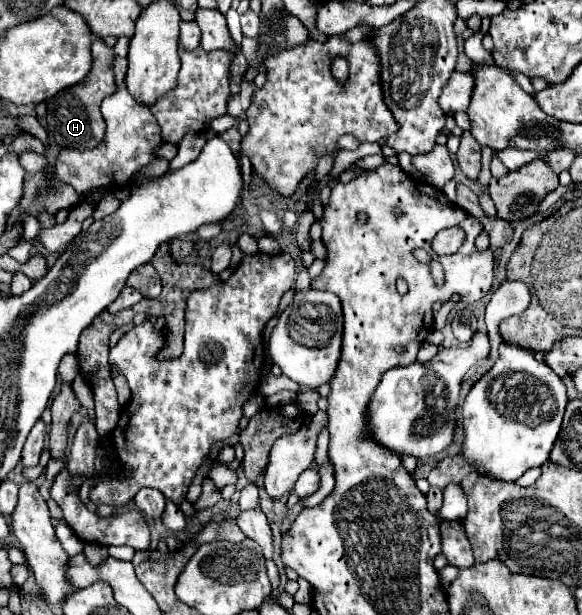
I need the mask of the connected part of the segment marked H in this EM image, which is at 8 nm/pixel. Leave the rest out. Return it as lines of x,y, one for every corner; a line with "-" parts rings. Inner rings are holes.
97,38
91,46
91,54
93,54
93,66
89,74
79,84
65,88
47,100
47,132
63,148
89,150
95,148
105,136
105,120
101,116
99,106
105,96
117,90
117,84
113,80
113,66
111,66
113,48
107,46
101,38

